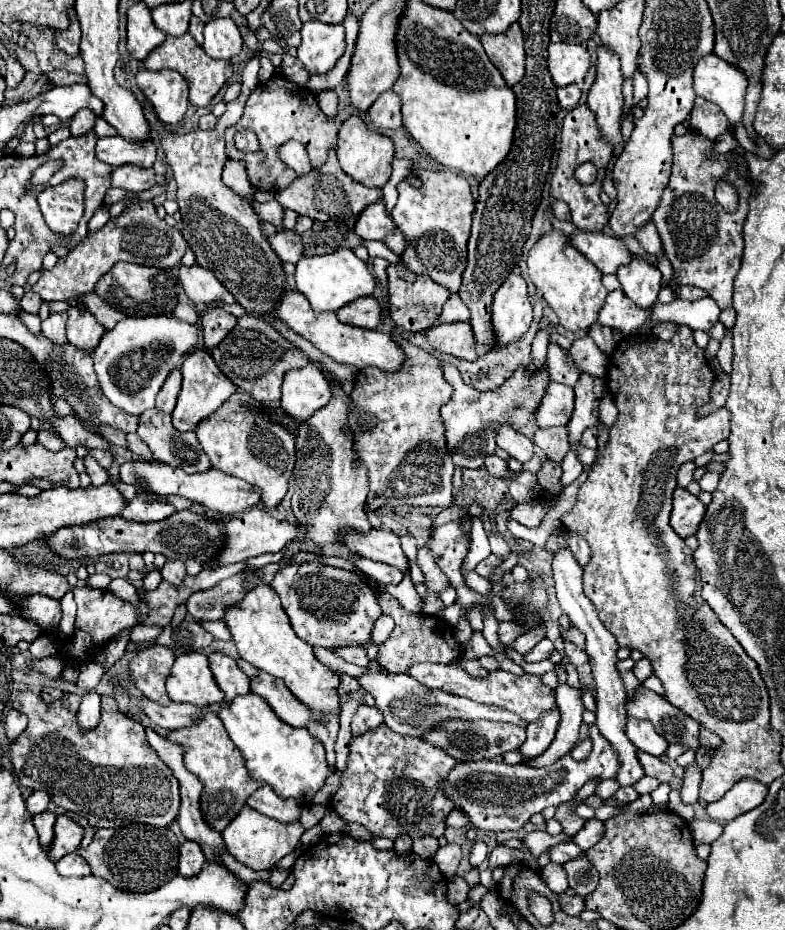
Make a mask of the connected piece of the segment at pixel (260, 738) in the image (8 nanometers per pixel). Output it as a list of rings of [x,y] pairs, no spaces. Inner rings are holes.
[[[247,693],[233,699],[233,703],[225,705],[225,711],[221,711],[219,717],[233,743],[239,747],[249,775],[271,785],[283,799],[291,797],[297,799],[297,803],[303,807],[311,805],[313,795],[335,771],[325,759],[321,741],[315,739],[307,729],[289,727],[285,721],[277,719],[269,703],[265,703],[265,699],[261,699],[259,695]]]

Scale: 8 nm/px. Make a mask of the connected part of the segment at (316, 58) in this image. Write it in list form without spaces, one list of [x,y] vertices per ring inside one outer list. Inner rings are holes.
[[[307,21],[301,27],[301,37],[303,41],[297,47],[297,59],[313,75],[329,71],[345,51],[343,25]]]

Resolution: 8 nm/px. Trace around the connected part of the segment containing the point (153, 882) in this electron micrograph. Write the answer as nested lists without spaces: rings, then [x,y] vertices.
[[[133,825],[119,829],[97,829],[93,841],[87,847],[77,847],[77,851],[89,865],[91,873],[103,877],[113,887],[121,891],[147,893],[153,891],[177,875],[179,841],[169,827],[153,825]]]

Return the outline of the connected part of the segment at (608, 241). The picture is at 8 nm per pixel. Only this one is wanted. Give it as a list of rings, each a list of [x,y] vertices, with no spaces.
[[[577,231],[567,235],[567,241],[603,273],[615,273],[619,265],[625,265],[631,259],[631,253],[621,239],[603,233]]]

